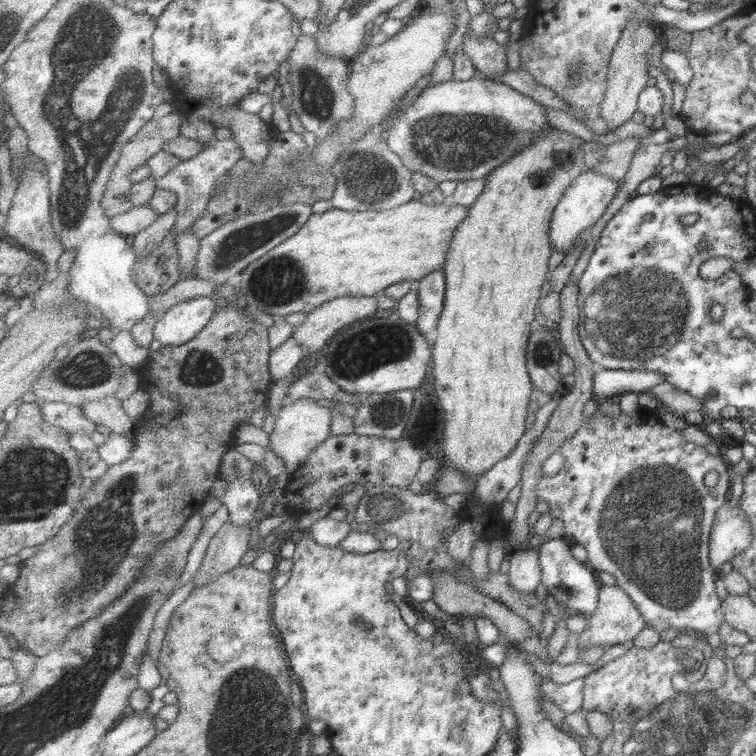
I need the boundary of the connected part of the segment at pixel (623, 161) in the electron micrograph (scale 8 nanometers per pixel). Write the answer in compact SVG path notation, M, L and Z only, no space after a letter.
M628 138L618 143L603 146L603 157L587 171L601 173L605 177L619 180L627 172L637 150L637 139Z

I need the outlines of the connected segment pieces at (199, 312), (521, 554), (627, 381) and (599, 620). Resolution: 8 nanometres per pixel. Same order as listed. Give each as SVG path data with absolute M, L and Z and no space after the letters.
M195 297L171 307L157 320L156 340L162 346L191 342L215 316L215 308L213 297Z
M539 548L511 553L508 576L511 586L519 592L535 592L543 580Z
M596 368L591 384L591 399L601 402L614 394L643 393L647 388L661 382L663 382L663 375L659 375L657 371L616 371Z
M617 585L599 586L598 604L595 611L587 616L586 627L578 634L578 648L586 650L595 646L608 647L625 641L631 641L643 628L643 618L635 609L635 604L627 597L624 590Z

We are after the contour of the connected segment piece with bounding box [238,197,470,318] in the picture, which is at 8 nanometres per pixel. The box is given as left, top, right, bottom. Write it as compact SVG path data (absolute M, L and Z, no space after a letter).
M417 197L409 203L399 205L397 208L384 211L346 211L340 208L332 207L323 213L315 213L307 220L305 226L292 236L290 239L285 240L283 244L279 244L273 251L267 252L265 256L255 260L243 273L239 281L239 290L245 296L247 306L256 311L264 312L271 315L273 318L277 316L286 317L288 314L295 314L295 312L312 313L315 309L323 306L339 296L369 296L373 297L384 293L391 285L397 284L403 280L412 280L419 282L422 278L430 276L433 272L444 270L446 266L446 257L449 254L451 242L453 242L455 232L458 231L458 226L470 214L470 207L453 204L449 201L436 205L428 205L424 203L421 197Z

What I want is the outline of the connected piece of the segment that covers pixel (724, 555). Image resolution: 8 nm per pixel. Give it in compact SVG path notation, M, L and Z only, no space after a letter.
M734 502L724 503L715 514L709 536L709 564L719 574L723 562L744 552L751 543L751 526Z

